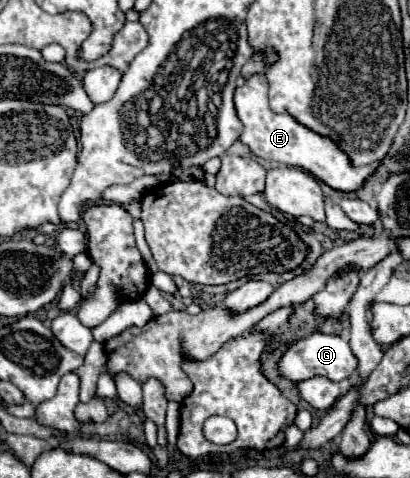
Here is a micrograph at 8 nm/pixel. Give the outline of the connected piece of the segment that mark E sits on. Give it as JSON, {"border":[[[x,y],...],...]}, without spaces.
{"border":[[[262,74],[250,76],[244,82],[244,86],[238,86],[234,92],[236,114],[238,114],[240,122],[244,124],[240,142],[246,144],[254,156],[264,158],[264,160],[276,160],[276,162],[282,162],[286,166],[302,168],[302,170],[314,174],[318,180],[332,186],[334,190],[344,190],[344,192],[358,190],[362,186],[362,182],[366,180],[366,176],[376,170],[378,164],[354,168],[350,164],[348,156],[330,138],[314,134],[306,126],[298,124],[292,116],[274,114],[268,108],[266,98],[268,98],[268,84],[266,84],[266,76],[262,76]]]}

